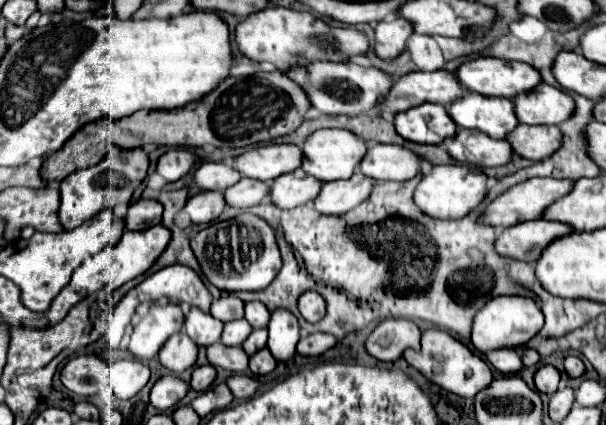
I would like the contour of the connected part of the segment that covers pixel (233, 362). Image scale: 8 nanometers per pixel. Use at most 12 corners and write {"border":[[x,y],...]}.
{"border":[[221,342],[207,346],[211,366],[249,372],[249,356],[241,346],[229,348]]}

